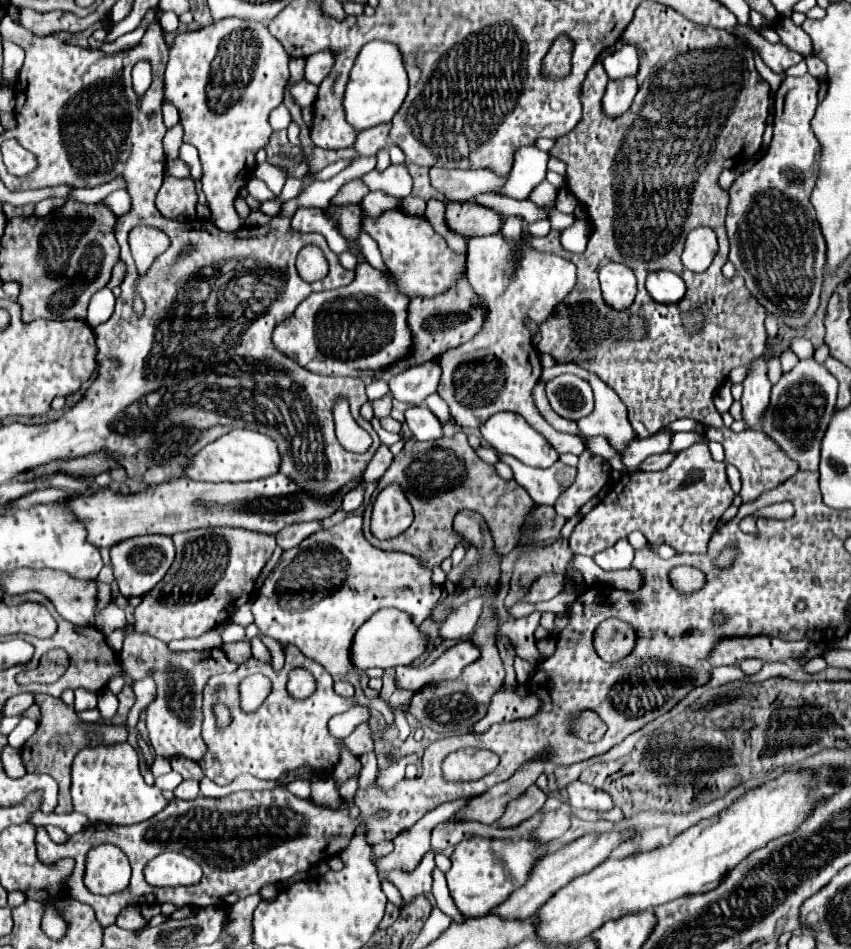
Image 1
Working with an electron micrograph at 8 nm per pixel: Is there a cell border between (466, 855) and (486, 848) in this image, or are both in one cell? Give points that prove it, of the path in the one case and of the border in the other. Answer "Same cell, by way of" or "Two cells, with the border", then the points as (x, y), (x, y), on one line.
Same cell, by way of (468, 860)

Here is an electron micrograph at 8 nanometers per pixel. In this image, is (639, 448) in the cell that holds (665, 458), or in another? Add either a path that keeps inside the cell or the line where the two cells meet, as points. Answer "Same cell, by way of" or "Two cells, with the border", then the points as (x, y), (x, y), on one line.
Two cells, with the border (640, 470), (641, 463), (645, 459), (648, 459), (651, 455), (668, 452)

